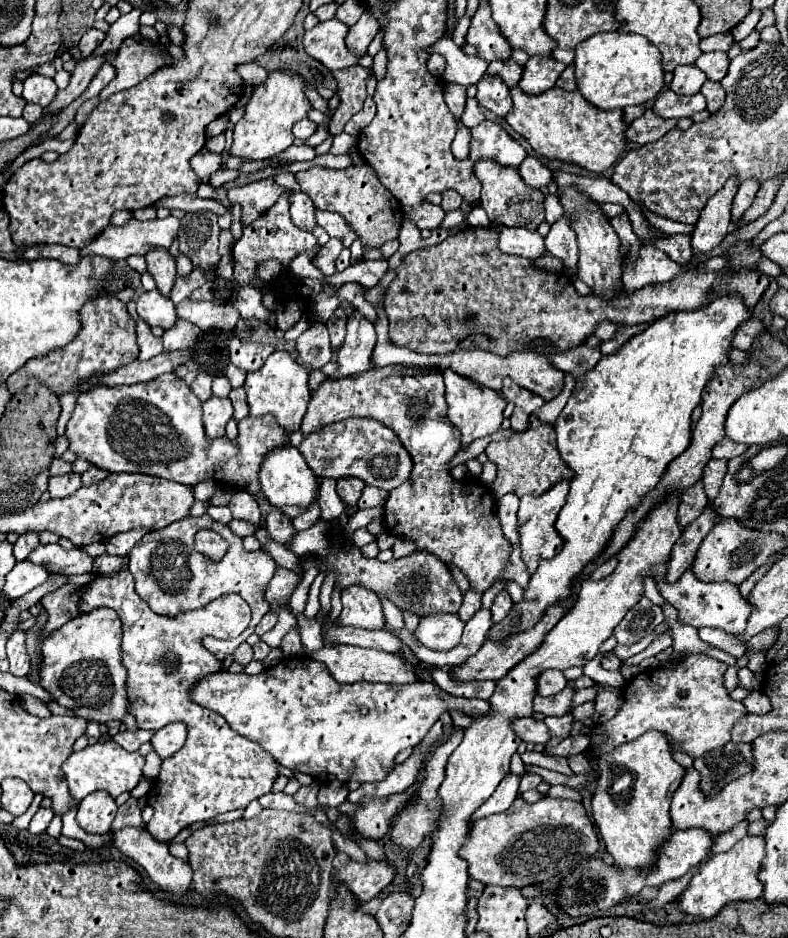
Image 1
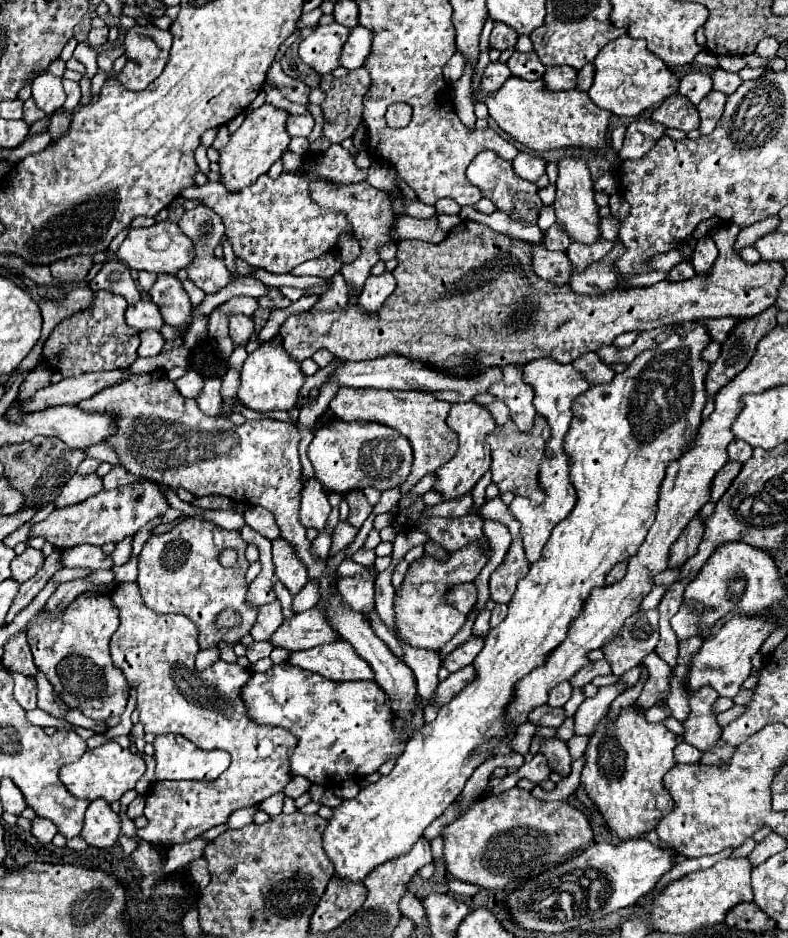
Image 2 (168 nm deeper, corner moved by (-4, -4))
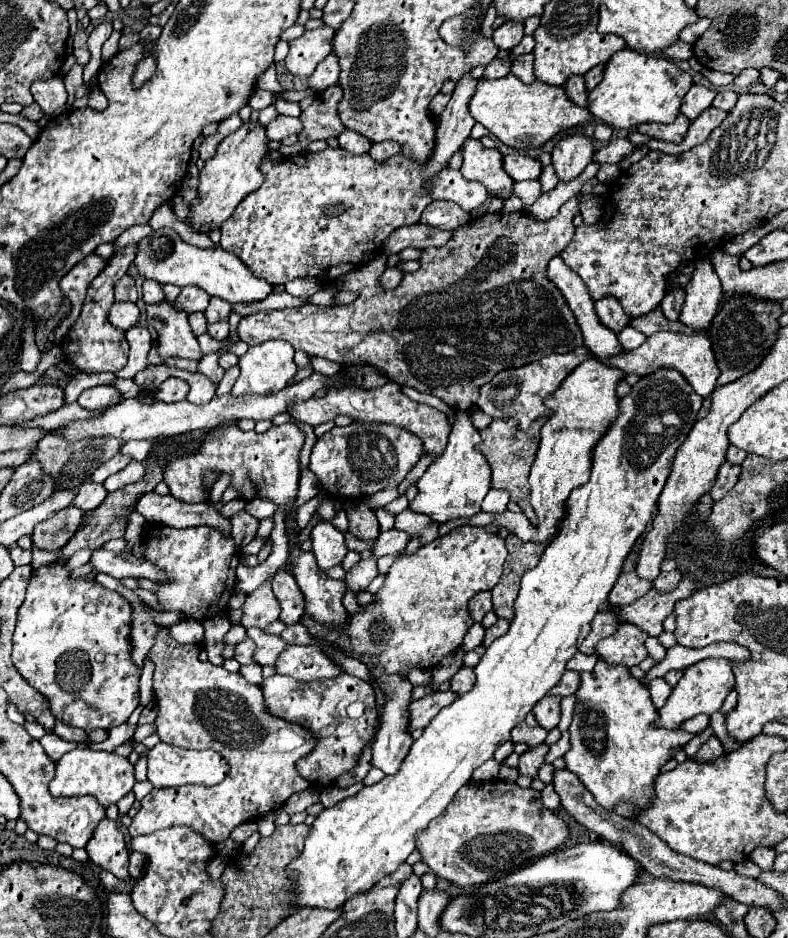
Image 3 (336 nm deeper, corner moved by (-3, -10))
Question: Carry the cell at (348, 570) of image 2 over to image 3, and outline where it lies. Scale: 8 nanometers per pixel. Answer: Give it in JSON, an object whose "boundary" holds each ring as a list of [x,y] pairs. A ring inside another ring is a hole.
{"boundary":[[[321,520],[311,532],[311,540],[313,540],[311,552],[321,570],[329,570],[343,562],[347,554],[347,546],[343,534],[335,526]]]}

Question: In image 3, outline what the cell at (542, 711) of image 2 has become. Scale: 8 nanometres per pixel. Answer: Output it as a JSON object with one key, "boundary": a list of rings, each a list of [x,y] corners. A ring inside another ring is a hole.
{"boundary":[[[533,714],[525,716],[525,720],[521,724],[517,724],[517,728],[513,728],[513,732],[511,732],[511,740],[513,742],[525,742],[527,746],[539,746],[539,744],[543,744],[545,736],[547,736],[545,728],[541,730],[541,726],[537,724],[537,720],[535,720]]]}

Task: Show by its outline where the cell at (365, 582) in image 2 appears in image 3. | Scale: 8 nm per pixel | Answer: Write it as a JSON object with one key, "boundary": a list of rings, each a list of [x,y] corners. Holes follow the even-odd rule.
{"boundary":[[[371,556],[367,560],[359,560],[345,576],[347,588],[351,588],[355,594],[361,592],[373,578],[377,576],[377,558]]]}

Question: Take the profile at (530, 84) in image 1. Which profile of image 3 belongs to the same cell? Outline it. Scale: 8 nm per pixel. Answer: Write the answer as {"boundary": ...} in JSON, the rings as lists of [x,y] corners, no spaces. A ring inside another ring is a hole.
{"boundary":[[[571,76],[571,78],[565,82],[563,88],[565,88],[565,92],[567,92],[567,96],[571,98],[573,104],[587,108],[587,96],[589,96],[589,92],[587,92],[587,88],[585,88],[583,76]]]}

